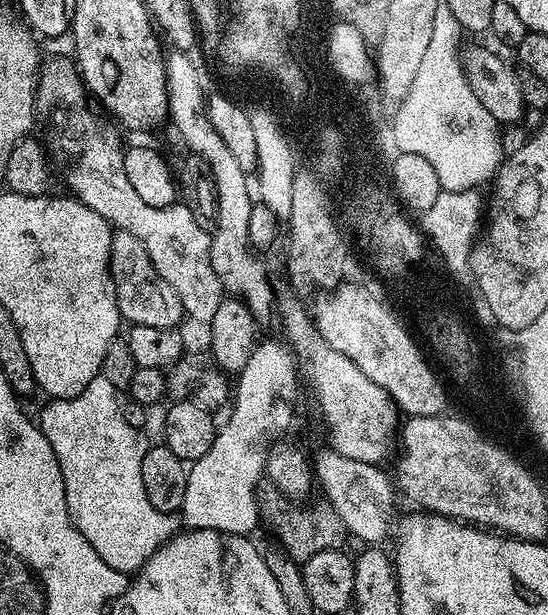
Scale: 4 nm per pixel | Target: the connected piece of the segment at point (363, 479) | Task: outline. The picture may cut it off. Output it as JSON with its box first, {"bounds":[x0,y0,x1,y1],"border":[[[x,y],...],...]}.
{"bounds":[313,448,397,544],"border":[[[324,448],[313,458],[313,474],[317,479],[318,489],[319,486],[323,489],[326,501],[337,512],[337,516],[341,516],[348,535],[355,537],[356,534],[363,544],[382,543],[379,541],[393,530],[397,490],[388,471],[386,474],[383,469],[382,465],[373,462],[349,460],[349,456],[341,456],[330,448]]]}

